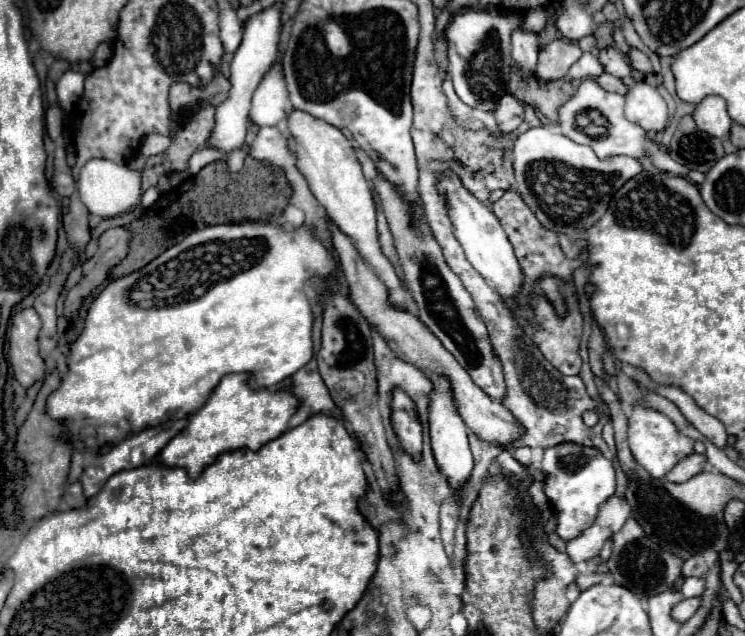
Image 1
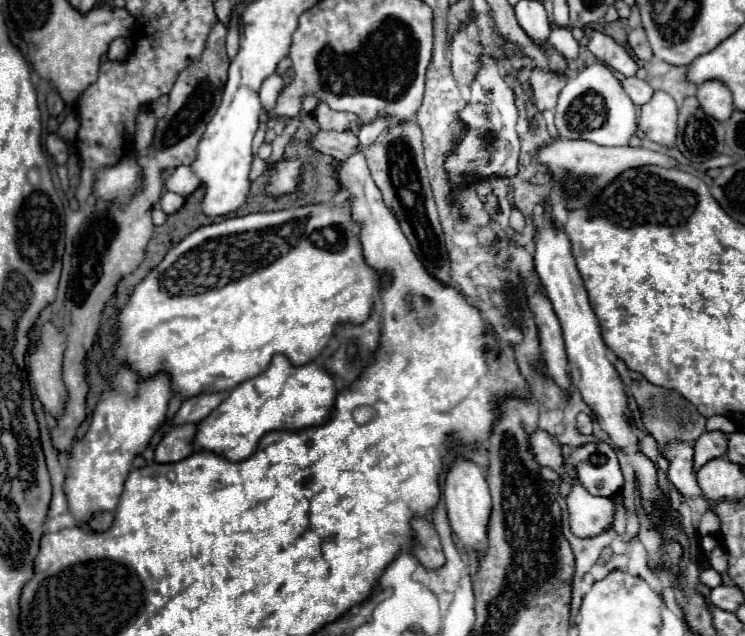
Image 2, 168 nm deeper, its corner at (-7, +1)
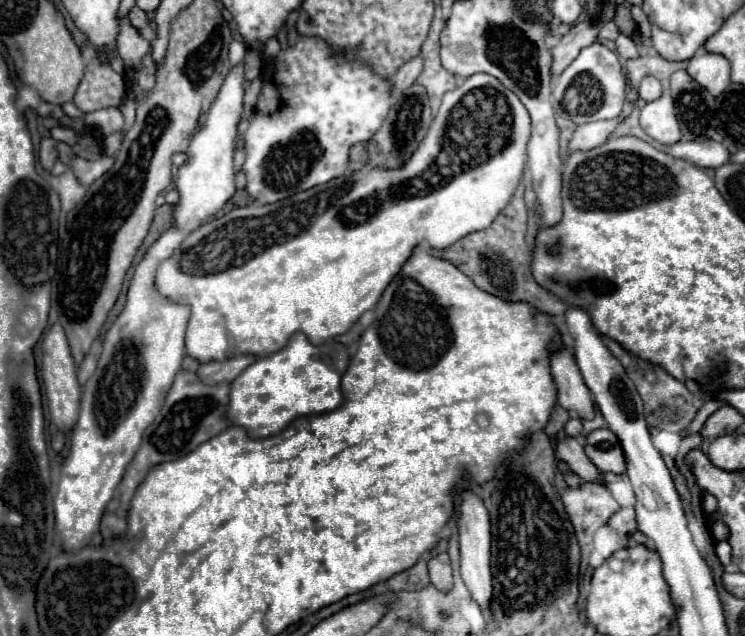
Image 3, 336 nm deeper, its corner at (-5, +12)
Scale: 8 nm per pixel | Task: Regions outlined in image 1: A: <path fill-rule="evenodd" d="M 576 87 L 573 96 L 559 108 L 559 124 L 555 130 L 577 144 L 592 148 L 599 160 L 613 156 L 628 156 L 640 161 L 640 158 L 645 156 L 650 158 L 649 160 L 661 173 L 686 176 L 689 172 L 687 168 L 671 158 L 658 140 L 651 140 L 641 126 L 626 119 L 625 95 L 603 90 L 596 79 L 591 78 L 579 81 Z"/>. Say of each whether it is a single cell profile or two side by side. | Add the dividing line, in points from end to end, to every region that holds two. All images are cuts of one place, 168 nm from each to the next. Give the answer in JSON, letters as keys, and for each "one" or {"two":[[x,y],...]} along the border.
{"A":"one"}

